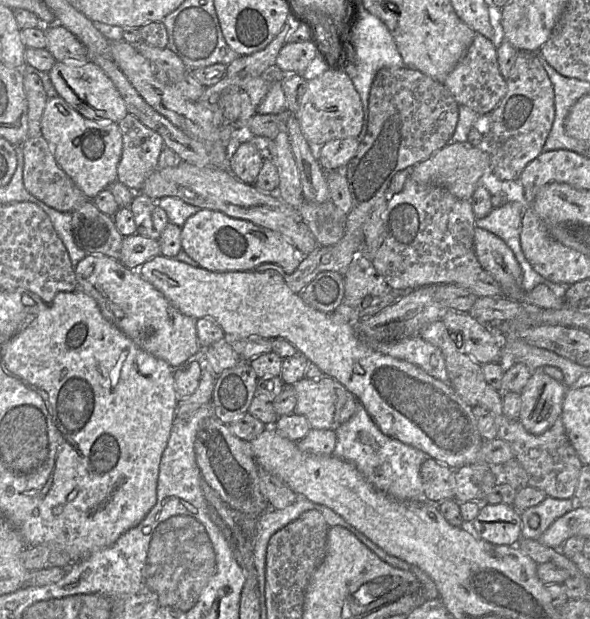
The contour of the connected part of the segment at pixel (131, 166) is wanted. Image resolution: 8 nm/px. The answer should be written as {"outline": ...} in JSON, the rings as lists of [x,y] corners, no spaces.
{"outline":[[[129,113],[117,125],[122,137],[117,181],[139,193],[146,178],[157,169],[158,158],[165,145],[159,134]]]}

